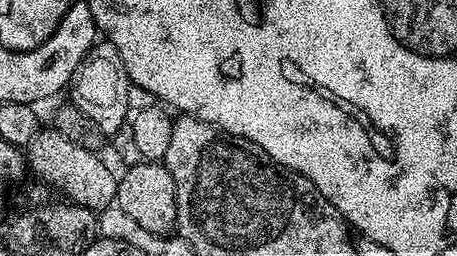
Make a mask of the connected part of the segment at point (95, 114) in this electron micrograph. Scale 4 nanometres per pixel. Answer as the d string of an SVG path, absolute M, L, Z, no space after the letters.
M98 40L84 56L84 60L76 68L74 77L68 83L69 101L76 108L80 108L80 112L84 112L88 120L96 120L103 135L111 136L128 122L128 115L131 113L128 104L130 85L132 83L126 74L124 60L120 60L120 52L116 52L116 48L110 42Z

